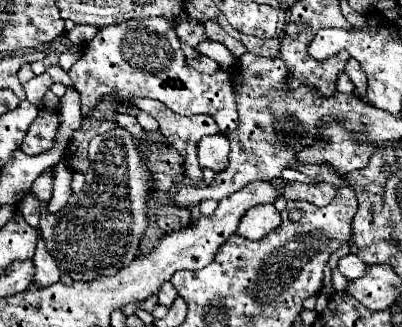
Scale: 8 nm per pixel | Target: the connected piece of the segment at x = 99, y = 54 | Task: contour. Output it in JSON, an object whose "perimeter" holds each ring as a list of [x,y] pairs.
{"perimeter":[[[163,16],[133,18],[99,28],[97,36],[83,46],[83,56],[68,71],[71,80],[75,80],[83,116],[89,114],[91,108],[99,104],[101,96],[107,94],[117,94],[121,100],[127,100],[127,96],[147,96],[161,100],[181,116],[209,114],[215,118],[223,134],[235,132],[239,128],[239,116],[229,74],[235,70],[233,64],[237,64],[237,58],[229,52],[229,48],[213,40],[201,42],[197,50],[203,56],[217,60],[223,70],[219,74],[201,74],[189,66],[173,24]]]}

